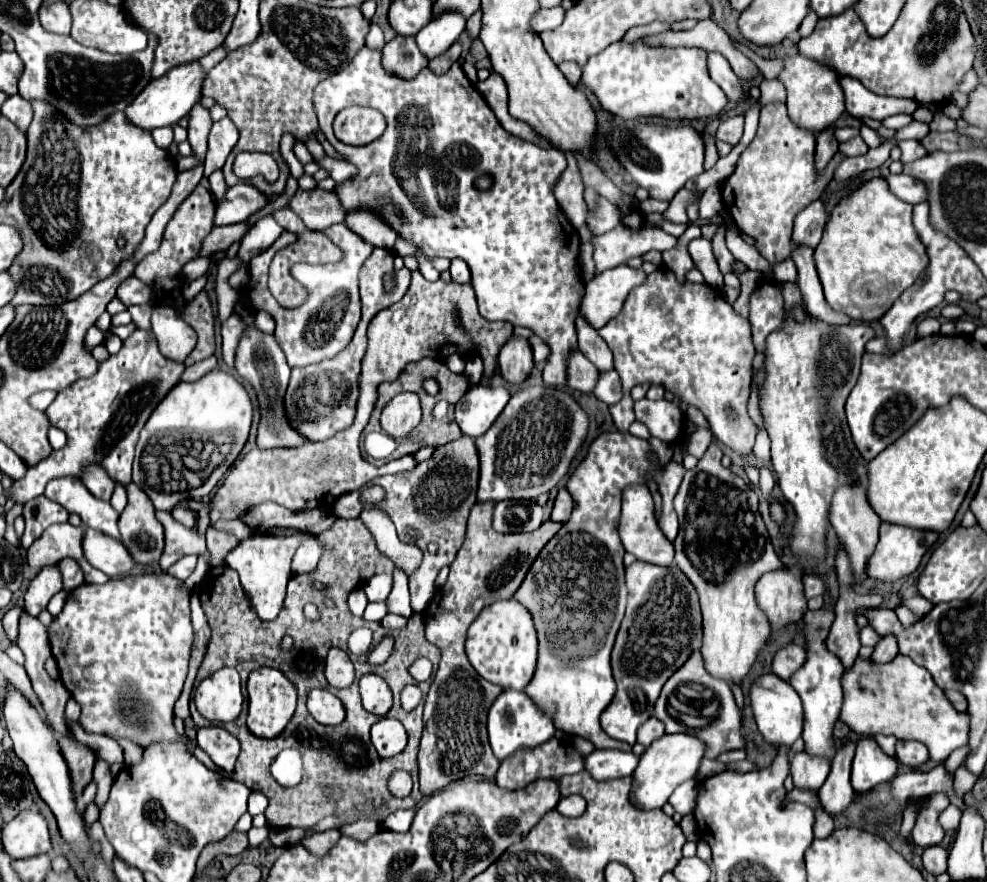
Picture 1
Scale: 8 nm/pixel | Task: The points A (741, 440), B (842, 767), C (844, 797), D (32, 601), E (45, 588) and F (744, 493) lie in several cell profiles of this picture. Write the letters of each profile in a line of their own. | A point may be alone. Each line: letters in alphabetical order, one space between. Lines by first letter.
A
B C
D E
F

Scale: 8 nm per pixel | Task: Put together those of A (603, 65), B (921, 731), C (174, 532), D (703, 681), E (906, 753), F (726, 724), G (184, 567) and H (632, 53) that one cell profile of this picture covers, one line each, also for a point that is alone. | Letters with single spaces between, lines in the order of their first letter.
A H
B
C
D F
E
G

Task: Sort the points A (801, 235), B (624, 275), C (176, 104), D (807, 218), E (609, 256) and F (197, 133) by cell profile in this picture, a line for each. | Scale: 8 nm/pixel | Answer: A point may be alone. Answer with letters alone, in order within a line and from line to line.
A D
B
C
E
F

